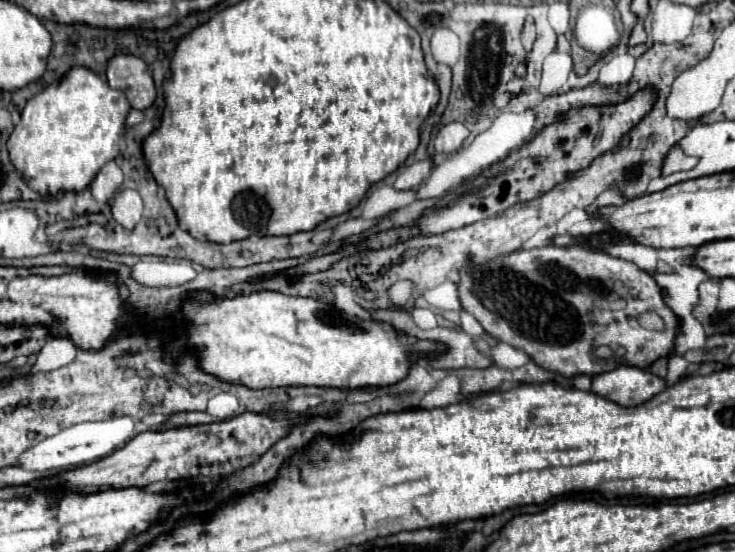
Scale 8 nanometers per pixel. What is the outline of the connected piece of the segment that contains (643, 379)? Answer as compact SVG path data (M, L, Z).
M622 364L610 372L594 376L592 392L622 406L638 406L666 388L666 380L646 368Z

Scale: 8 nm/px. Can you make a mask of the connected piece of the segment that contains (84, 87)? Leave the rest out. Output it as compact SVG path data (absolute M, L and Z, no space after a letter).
M74 66L64 74L62 80L50 84L28 100L26 108L21 112L22 120L8 140L10 160L26 184L42 196L54 196L60 190L86 190L102 164L106 164L106 160L114 160L120 154L120 138L128 112L130 104L122 90L112 90L107 81L94 71Z

